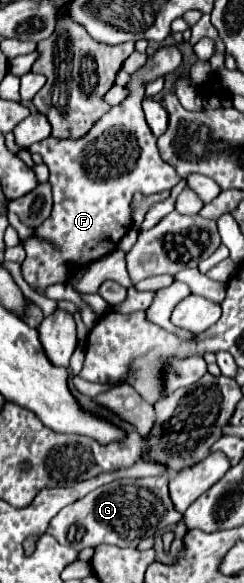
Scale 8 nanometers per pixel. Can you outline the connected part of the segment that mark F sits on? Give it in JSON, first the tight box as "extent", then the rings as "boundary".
{"extent":[21,46,181,294],"boundary":[[[167,46],[155,52],[153,58],[149,58],[147,66],[143,66],[137,74],[133,74],[131,84],[127,90],[131,96],[121,102],[119,106],[113,106],[93,128],[89,134],[85,134],[79,140],[57,140],[53,136],[33,144],[29,152],[39,152],[45,166],[49,168],[49,184],[53,188],[53,210],[51,216],[33,230],[33,234],[25,240],[21,240],[27,256],[21,264],[21,274],[25,282],[35,290],[37,294],[43,294],[47,286],[51,284],[65,284],[71,274],[75,274],[79,268],[89,266],[91,262],[107,256],[113,252],[119,244],[119,240],[127,234],[127,230],[133,224],[133,208],[131,198],[135,192],[141,192],[143,196],[151,196],[157,192],[171,190],[175,184],[179,184],[177,172],[169,164],[165,164],[157,152],[157,138],[149,132],[149,126],[143,118],[141,100],[145,98],[143,84],[149,80],[155,80],[159,76],[165,76],[181,64],[181,52],[177,46]]]}

